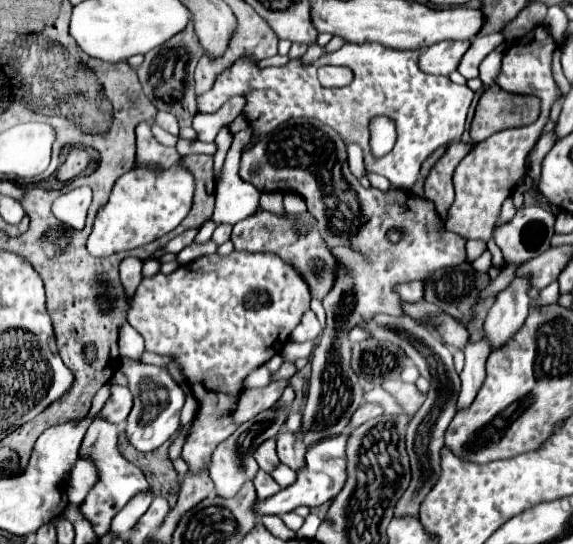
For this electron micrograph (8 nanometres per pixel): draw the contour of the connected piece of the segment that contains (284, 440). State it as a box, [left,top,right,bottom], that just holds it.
[277,431,307,471]

